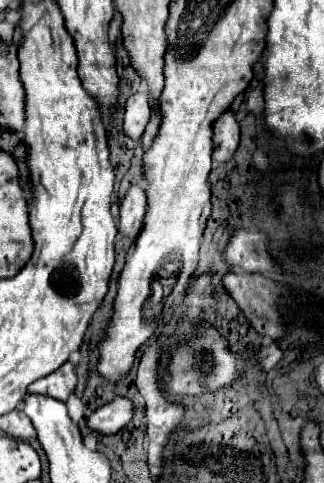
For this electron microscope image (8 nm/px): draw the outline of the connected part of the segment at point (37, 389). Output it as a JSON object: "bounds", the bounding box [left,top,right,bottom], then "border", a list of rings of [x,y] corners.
{"bounds":[29,362,77,400],"border":[[[65,362],[65,366],[61,366],[61,370],[55,370],[53,374],[33,382],[33,386],[29,386],[29,394],[45,394],[45,396],[53,396],[57,400],[67,400],[67,396],[73,392],[77,384],[77,376],[75,376],[75,368],[71,362]]]}

